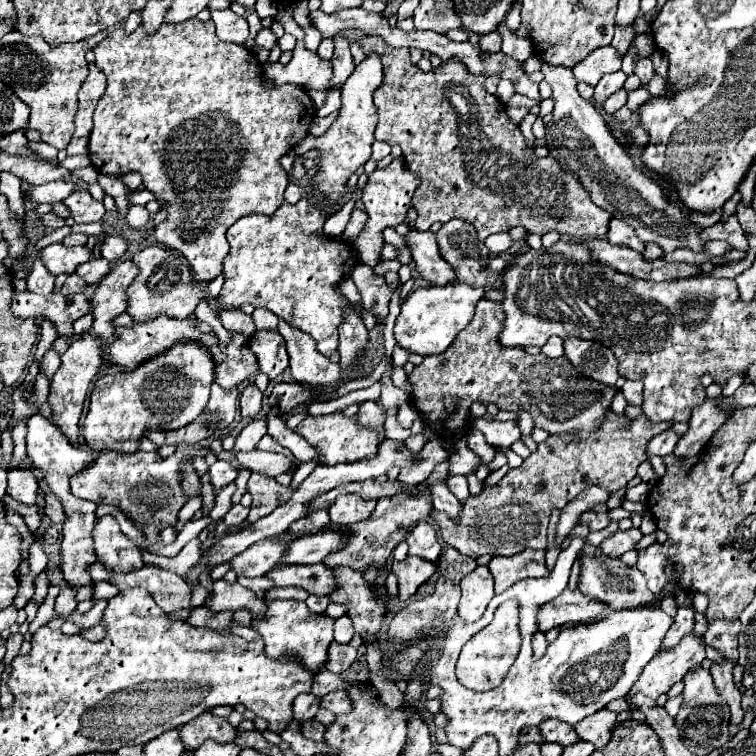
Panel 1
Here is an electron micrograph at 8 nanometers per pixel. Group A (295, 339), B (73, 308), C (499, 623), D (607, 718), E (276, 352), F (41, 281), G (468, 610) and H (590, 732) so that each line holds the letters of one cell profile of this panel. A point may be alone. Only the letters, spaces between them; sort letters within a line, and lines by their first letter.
A
B
C
D H
E
F
G

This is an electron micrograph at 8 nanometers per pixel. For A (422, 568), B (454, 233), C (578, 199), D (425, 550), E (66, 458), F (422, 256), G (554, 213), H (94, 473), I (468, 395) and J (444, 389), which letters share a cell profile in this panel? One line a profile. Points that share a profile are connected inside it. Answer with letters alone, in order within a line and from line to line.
A
B
C G
D
E
F
H
I J

